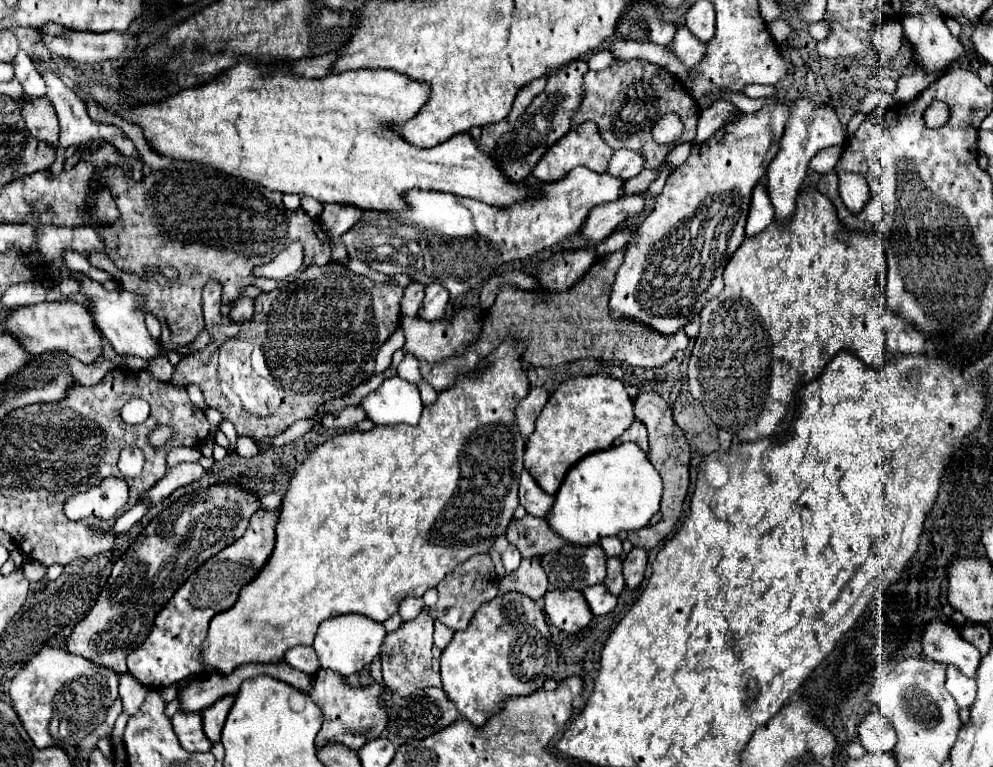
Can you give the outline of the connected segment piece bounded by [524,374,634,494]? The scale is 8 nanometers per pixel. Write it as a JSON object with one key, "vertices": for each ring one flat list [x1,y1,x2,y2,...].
{"vertices":[[602,374,570,378,558,386,538,416,536,428,526,440,524,468,544,492,554,494,560,488,564,474,580,458,610,448,632,422,634,402,620,380]]}

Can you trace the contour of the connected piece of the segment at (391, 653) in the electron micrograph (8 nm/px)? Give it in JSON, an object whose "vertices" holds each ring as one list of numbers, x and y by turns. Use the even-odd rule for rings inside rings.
{"vertices":[[424,610,414,620,404,622,398,630,384,638,384,684,398,696,406,698,418,688,440,686,440,674,432,670,432,632,434,618]]}

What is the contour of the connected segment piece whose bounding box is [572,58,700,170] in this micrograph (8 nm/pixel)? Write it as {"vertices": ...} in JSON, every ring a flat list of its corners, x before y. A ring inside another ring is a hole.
{"vertices":[[634,58,626,60,620,64,612,64,612,68,604,70,588,70,584,74,584,98,580,102,578,112,572,116,572,124,582,124,586,120,596,122,598,132,602,140,612,148,630,148,630,150,640,150,646,158,644,168,648,170,658,170,666,158,666,154,682,142,692,142,696,138,696,124,698,124,700,108,696,100,688,94,684,84,674,78,666,68],[666,112,676,112,680,114,684,122,684,134,680,136,678,142,674,144,658,144,652,140,652,128,654,124,666,114]]}

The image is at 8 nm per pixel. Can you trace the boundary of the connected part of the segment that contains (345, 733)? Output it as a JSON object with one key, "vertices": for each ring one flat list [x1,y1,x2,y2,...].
{"vertices":[[318,670,312,682,314,684,310,690,310,698,320,706,324,714,322,730,316,736,316,748,326,746,328,742,336,742,344,744,350,750,358,750,368,742,366,736,368,730,370,730,370,740,376,740,384,732,388,716,380,706,380,694,382,694,380,684,372,684,370,688,360,688,360,686,350,688,342,682,342,676,332,670]]}

